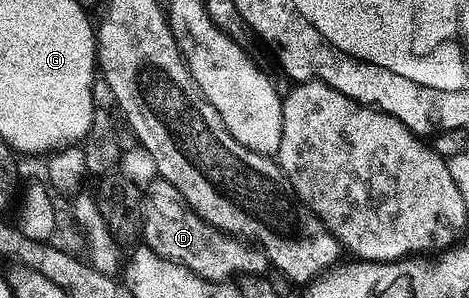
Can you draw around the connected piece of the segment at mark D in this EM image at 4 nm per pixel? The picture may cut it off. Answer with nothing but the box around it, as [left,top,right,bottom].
[141,178,269,282]

